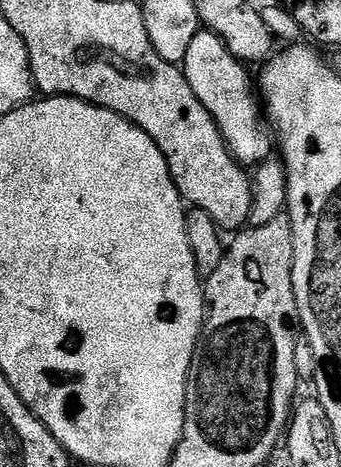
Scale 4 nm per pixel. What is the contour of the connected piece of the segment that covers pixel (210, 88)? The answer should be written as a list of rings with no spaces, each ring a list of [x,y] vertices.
[[[198,31],[188,43],[184,72],[188,87],[212,115],[235,161],[243,167],[257,167],[267,160],[272,153],[272,133],[264,120],[251,70],[229,53],[215,33]]]

